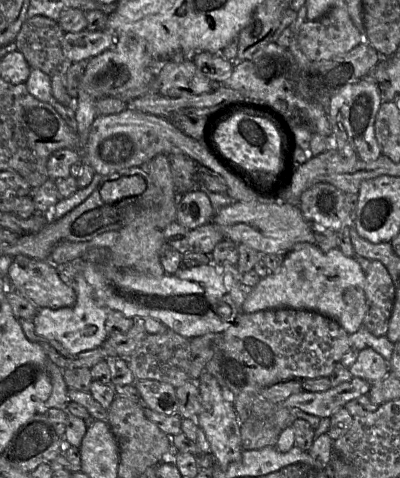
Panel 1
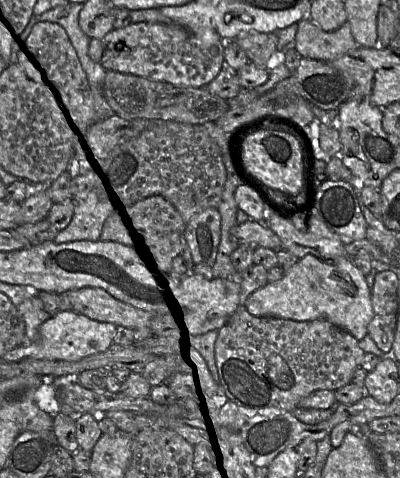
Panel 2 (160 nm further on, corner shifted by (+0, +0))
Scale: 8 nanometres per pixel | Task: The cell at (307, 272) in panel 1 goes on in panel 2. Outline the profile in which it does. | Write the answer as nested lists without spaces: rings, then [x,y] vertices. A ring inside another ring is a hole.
[[[314,255],[298,259],[280,280],[268,282],[253,292],[244,307],[258,317],[274,316],[294,321],[327,320],[358,341],[368,333],[373,317],[371,291],[365,276],[346,255],[333,260],[323,260]]]

